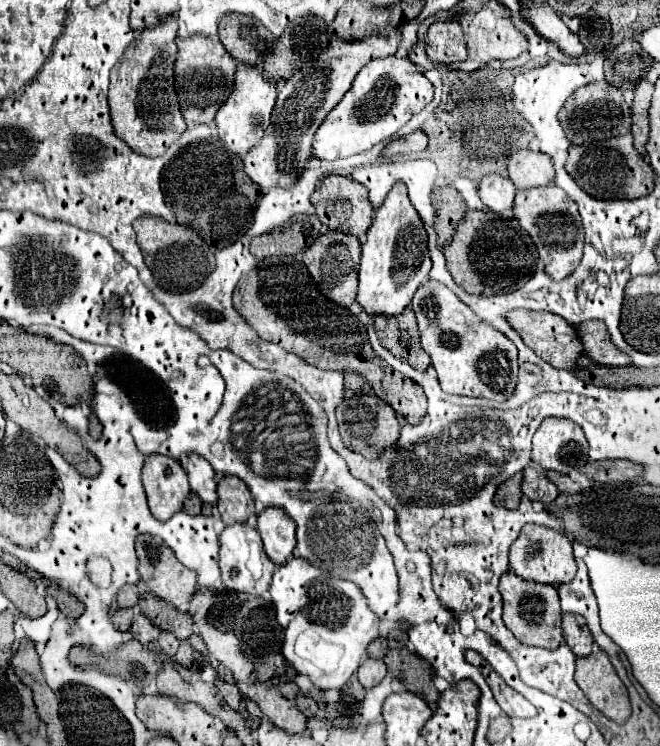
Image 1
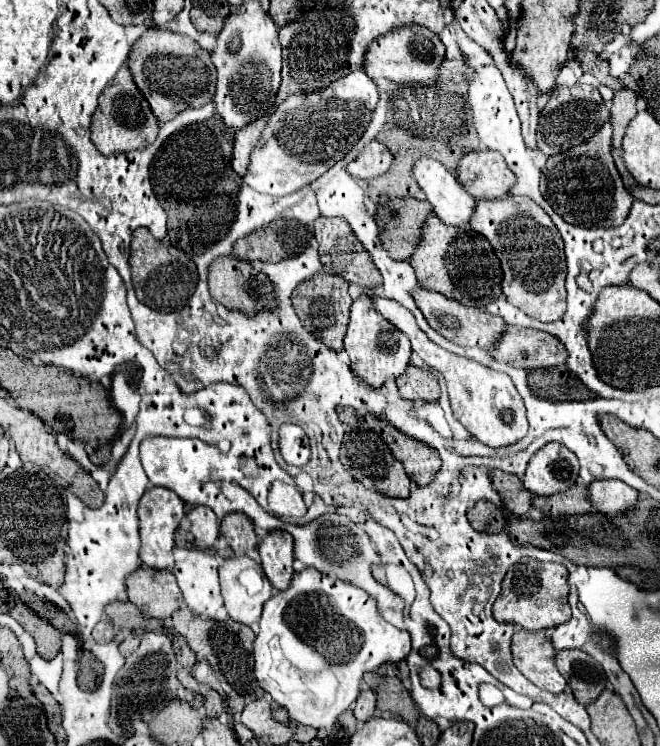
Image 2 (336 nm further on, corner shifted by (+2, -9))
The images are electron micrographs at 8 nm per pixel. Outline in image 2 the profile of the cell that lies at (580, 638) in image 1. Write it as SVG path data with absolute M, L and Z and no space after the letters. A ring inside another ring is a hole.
M577 649L559 651L555 655L555 665L559 673L567 679L575 699L585 707L589 705L589 701L595 701L605 689L605 673L597 671L595 661Z

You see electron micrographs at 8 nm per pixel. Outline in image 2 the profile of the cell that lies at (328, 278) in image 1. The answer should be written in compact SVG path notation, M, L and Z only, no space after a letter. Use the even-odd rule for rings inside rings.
M319 273L313 279L301 283L293 291L293 307L303 321L303 327L313 333L319 341L323 341L329 349L341 351L343 349L343 337L347 331L347 321L349 321L349 307L353 303L351 295L347 293L347 281L337 275L329 273Z

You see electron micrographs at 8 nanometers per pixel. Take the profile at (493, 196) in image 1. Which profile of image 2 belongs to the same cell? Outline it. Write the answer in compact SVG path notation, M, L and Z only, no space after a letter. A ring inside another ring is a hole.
M419 159L413 169L413 179L433 205L433 213L453 227L465 227L475 209L475 199L459 185L457 177L435 159Z

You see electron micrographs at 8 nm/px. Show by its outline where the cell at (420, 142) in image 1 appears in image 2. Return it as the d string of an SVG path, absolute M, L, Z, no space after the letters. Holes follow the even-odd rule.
M371 141L355 161L347 165L347 171L357 179L375 179L383 175L393 163L393 155L379 141Z

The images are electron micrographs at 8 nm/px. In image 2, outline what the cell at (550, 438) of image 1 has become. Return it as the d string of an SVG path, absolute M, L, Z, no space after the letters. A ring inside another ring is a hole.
M547 443L529 461L523 485L533 495L555 495L575 485L579 461L561 443Z

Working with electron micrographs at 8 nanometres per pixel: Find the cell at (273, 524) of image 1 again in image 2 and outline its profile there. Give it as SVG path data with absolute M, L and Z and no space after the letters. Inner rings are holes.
M273 531L259 543L261 567L271 585L279 591L287 589L293 577L293 537L285 531Z

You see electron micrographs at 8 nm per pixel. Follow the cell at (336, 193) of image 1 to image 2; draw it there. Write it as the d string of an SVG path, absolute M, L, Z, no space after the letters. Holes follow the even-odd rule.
M319 217L315 221L315 237L319 243L319 257L321 263L325 265L325 269L329 273L341 275L347 283L357 283L363 289L379 289L383 285L379 271L375 269L375 265L371 263L369 253L363 249L363 245L355 239L351 227L343 221L343 219L329 219L329 217Z

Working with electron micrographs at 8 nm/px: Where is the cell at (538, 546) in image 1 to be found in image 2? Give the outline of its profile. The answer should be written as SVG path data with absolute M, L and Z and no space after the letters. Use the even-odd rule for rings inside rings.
M521 559L507 571L503 579L503 589L493 605L493 617L499 623L513 623L531 633L537 633L541 629L551 629L567 623L571 617L567 595L569 595L569 585L567 585L565 565Z

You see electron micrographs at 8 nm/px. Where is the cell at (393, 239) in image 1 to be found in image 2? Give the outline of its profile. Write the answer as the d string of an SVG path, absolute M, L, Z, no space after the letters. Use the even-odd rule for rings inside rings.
M361 295L351 305L351 323L345 335L345 351L349 353L351 371L355 373L355 377L371 385L373 389L385 385L385 381L389 379L401 377L407 371L411 357L409 339L373 309L373 301L367 295Z

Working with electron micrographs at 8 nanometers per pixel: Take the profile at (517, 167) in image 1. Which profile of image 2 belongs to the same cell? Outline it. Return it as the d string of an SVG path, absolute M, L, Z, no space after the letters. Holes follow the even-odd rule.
M465 153L457 163L457 179L475 199L503 197L515 183L513 173L489 173L487 157L473 157Z

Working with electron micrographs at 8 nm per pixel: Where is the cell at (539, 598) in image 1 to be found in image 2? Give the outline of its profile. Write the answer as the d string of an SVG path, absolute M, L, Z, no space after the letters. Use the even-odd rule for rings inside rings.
M523 629L515 631L511 651L513 663L531 683L551 693L563 693L567 689L567 681L553 663L555 651L545 631L539 633L529 633Z

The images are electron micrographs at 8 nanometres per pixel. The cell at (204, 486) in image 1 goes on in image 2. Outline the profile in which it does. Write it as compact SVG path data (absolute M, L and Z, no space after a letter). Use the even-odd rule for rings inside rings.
M193 507L187 513L187 519L191 521L191 535L197 549L211 549L219 537L219 519L215 513L207 507Z

